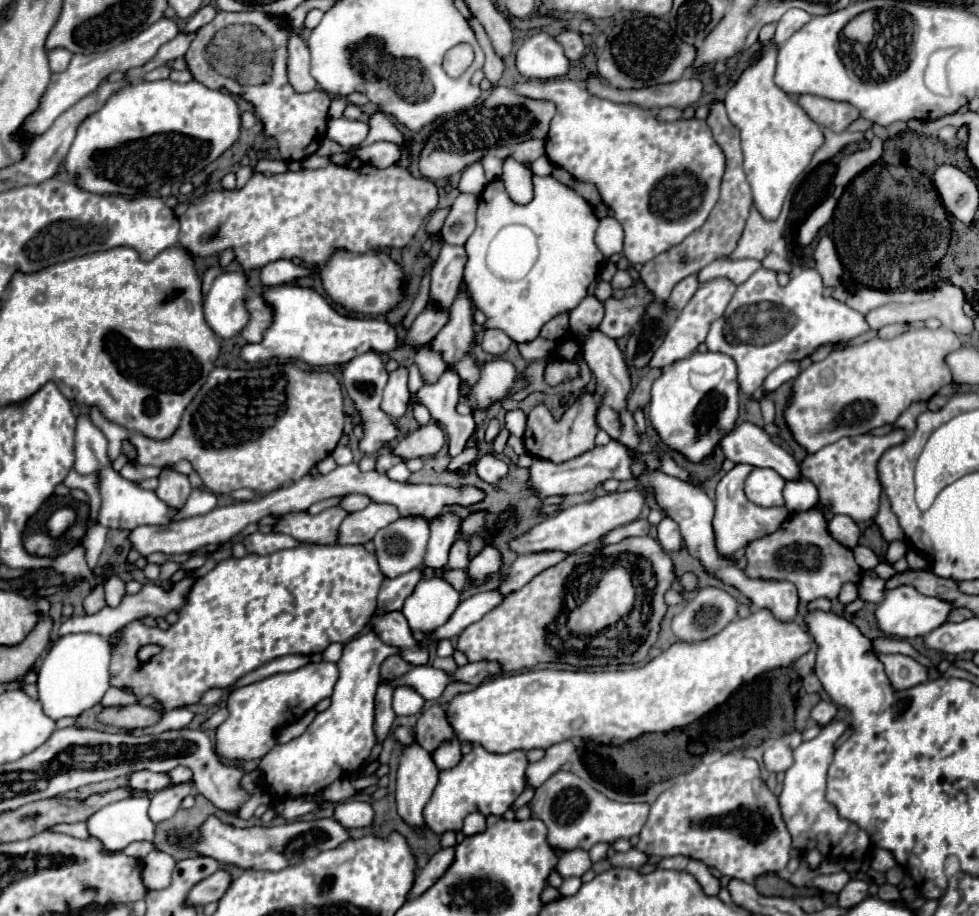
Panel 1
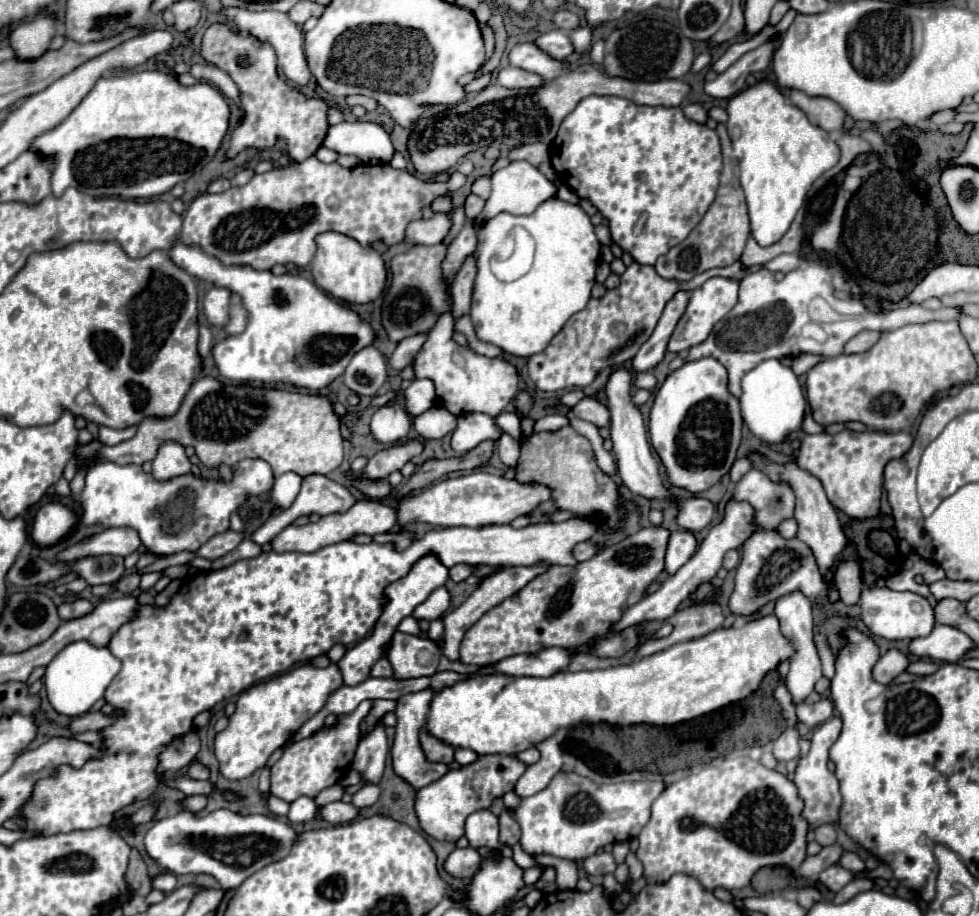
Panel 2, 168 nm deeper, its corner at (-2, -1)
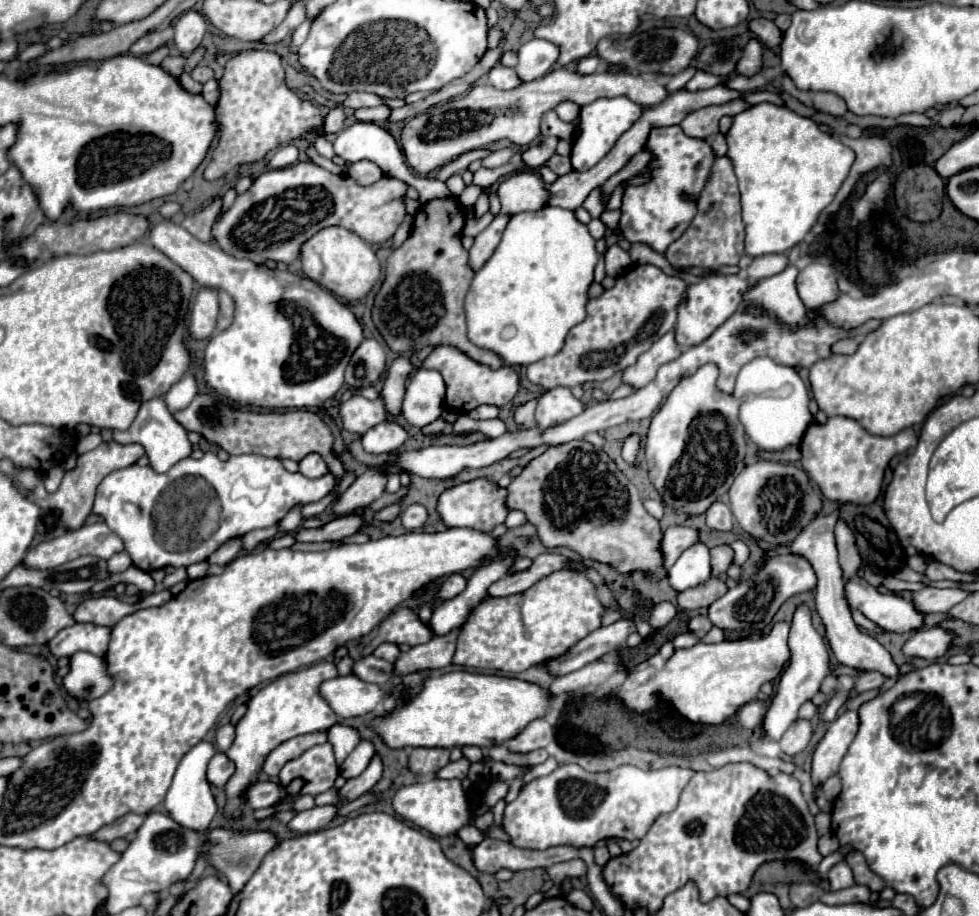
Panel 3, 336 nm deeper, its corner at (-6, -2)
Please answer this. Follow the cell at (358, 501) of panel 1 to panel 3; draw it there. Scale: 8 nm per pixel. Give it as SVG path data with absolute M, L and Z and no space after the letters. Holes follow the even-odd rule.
M308 454L304 460L300 460L300 472L306 478L314 478L314 476L322 476L322 472L328 472L324 460L318 454Z

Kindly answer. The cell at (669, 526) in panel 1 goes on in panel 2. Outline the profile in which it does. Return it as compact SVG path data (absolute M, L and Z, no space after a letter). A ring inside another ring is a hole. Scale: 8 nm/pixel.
M674 531L670 535L668 551L666 551L666 571L668 575L674 575L696 551L698 541L694 533L690 531Z

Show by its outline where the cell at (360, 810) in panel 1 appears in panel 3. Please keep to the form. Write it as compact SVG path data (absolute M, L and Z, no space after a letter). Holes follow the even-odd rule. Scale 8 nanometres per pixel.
M328 804L328 806L314 806L312 810L304 810L298 812L296 818L292 818L288 822L288 826L300 834L306 832L316 832L324 826L330 824L330 820L334 820L338 816L338 806L336 804Z

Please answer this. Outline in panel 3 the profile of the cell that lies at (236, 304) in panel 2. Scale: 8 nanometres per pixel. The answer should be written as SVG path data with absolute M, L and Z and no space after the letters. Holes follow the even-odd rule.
M218 292L218 296L220 296L220 318L218 318L216 330L222 332L222 330L226 330L226 328L232 324L232 320L234 320L234 300L232 300L226 292Z

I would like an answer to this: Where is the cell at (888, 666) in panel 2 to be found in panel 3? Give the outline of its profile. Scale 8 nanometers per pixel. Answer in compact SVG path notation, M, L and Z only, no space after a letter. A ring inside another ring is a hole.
M864 672L858 680L856 680L856 692L866 692L866 690L874 690L880 688L886 682L886 676L882 676L880 672Z

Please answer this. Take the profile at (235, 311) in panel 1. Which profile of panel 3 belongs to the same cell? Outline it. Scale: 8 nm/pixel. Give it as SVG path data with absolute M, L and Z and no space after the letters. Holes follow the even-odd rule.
M204 288L196 294L194 308L192 308L192 320L190 320L190 332L194 338L202 340L212 336L216 328L218 318L218 292L212 288Z

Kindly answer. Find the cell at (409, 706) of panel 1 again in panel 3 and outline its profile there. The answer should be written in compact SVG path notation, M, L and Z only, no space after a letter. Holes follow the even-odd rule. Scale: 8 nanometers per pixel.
M362 740L352 752L350 756L342 762L340 766L340 774L344 778L356 778L358 774L364 772L364 768L368 766L370 758L374 756L374 744L370 744L370 740Z

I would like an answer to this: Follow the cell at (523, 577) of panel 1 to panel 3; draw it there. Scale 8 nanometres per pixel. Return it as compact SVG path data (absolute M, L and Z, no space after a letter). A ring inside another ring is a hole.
M454 628L454 632L448 632L446 636L434 636L426 644L412 646L394 664L396 674L404 676L408 672L418 672L418 670L426 670L426 668L440 670L440 668L448 666L456 652L458 634L460 634L460 628Z

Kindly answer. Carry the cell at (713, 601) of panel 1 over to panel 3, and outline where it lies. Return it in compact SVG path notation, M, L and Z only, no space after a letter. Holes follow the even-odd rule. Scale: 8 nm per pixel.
M698 614L694 618L690 618L690 624L688 624L688 632L694 634L698 640L702 640L702 636L712 628L710 624L710 618L706 614Z

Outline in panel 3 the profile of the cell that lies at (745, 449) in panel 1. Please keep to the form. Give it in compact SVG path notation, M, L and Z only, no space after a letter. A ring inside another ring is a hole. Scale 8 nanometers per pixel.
M839 509L835 510L829 516L816 516L792 542L790 550L804 556L816 576L818 576L818 586L816 586L816 612L820 614L824 626L826 626L826 638L828 644L836 656L836 660L844 666L860 668L860 670L878 670L880 674L892 678L898 674L898 666L892 662L890 654L886 652L884 646L878 644L876 638L870 634L864 634L858 630L858 626L852 620L852 610L849 607L844 591L844 581L842 579L842 570L838 561L838 550L834 544L834 524L839 518Z

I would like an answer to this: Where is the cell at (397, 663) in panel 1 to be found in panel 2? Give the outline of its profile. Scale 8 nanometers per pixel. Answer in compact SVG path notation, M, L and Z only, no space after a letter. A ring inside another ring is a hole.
M380 657L374 667L370 669L370 675L372 677L392 677L392 667L390 667L390 661L386 657Z

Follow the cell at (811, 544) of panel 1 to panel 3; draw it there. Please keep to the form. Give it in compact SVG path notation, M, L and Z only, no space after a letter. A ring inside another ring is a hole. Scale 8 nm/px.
M764 552L758 572L754 576L750 576L748 580L740 582L738 586L730 588L720 600L716 600L708 608L708 618L712 620L714 626L718 626L722 630L758 632L772 622L772 616L778 612L778 608L790 596L800 594L800 592L808 592L814 588L816 588L816 574L814 574L812 564L804 556L798 556L794 552L768 556L768 552Z

